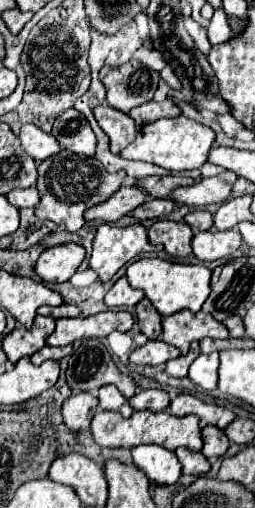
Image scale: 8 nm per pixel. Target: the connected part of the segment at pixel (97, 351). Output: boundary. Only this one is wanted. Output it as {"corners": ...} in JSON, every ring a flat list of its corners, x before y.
{"corners":[[83,340,71,354,67,366,67,384,73,390,91,392,105,384,115,384,125,398,135,394,135,382,127,374,121,374,111,360,101,340]]}

